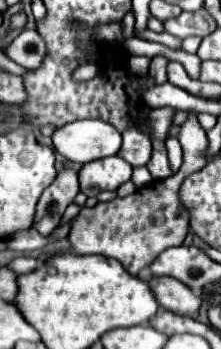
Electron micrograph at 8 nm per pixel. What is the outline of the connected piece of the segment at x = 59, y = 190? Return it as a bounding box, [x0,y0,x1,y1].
[33,166,79,234]

